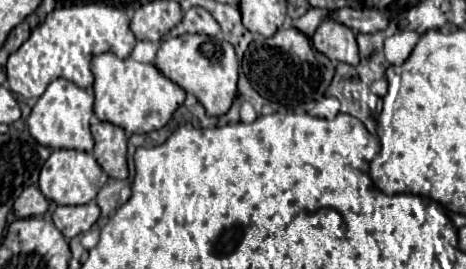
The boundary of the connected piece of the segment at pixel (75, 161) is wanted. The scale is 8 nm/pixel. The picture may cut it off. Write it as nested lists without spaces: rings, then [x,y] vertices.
[[[55,149],[41,169],[39,189],[49,201],[55,201],[57,205],[85,205],[87,201],[95,199],[99,191],[97,183],[99,177],[101,177],[101,167],[97,165],[91,153],[73,151],[73,149]]]

